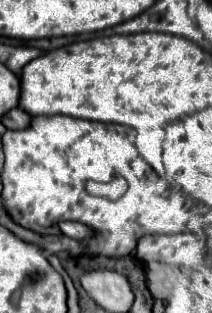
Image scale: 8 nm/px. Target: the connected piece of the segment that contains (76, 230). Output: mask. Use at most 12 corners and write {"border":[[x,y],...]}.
{"border":[[60,222],[60,232],[74,240],[84,240],[92,234],[80,222]]}

